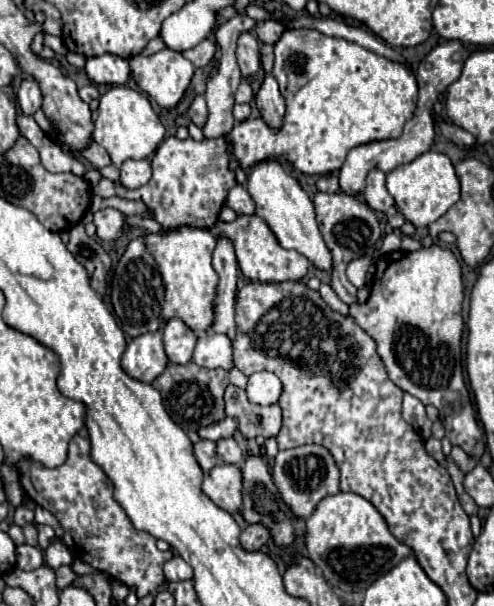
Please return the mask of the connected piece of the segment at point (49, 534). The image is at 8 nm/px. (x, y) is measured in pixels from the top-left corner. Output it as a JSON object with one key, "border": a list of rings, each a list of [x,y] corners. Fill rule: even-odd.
{"border":[[[40,523],[36,525],[36,529],[38,529],[38,543],[42,549],[46,549],[54,539],[54,529],[50,525],[40,525]]]}

